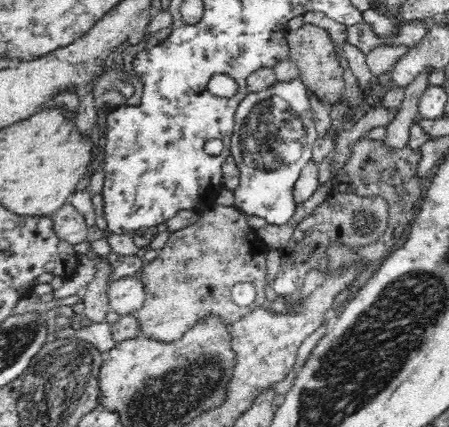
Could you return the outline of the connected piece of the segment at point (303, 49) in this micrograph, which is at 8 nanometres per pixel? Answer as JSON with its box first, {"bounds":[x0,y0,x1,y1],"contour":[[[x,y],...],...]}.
{"bounds":[287,24,344,107],"contour":[[[303,24],[298,30],[287,31],[289,58],[295,62],[299,70],[299,78],[323,104],[331,107],[342,100],[344,94],[344,69],[341,67],[333,41],[327,31],[319,26]]]}

